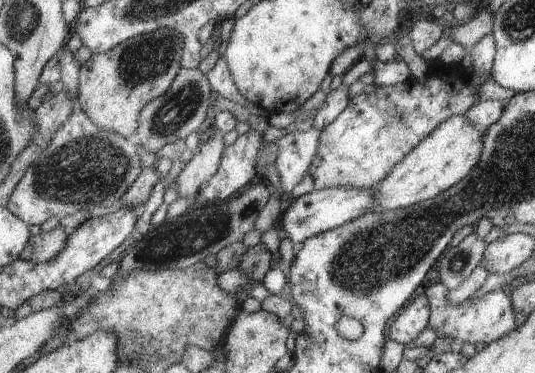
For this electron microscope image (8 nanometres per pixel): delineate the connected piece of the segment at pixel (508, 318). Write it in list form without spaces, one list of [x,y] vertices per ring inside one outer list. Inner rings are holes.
[[[441,281],[426,287],[424,294],[430,301],[430,327],[437,337],[449,337],[452,341],[460,341],[461,347],[465,344],[488,343],[505,337],[518,328],[515,308],[512,297],[501,289],[495,289],[479,298],[469,301],[451,301],[451,290]]]

